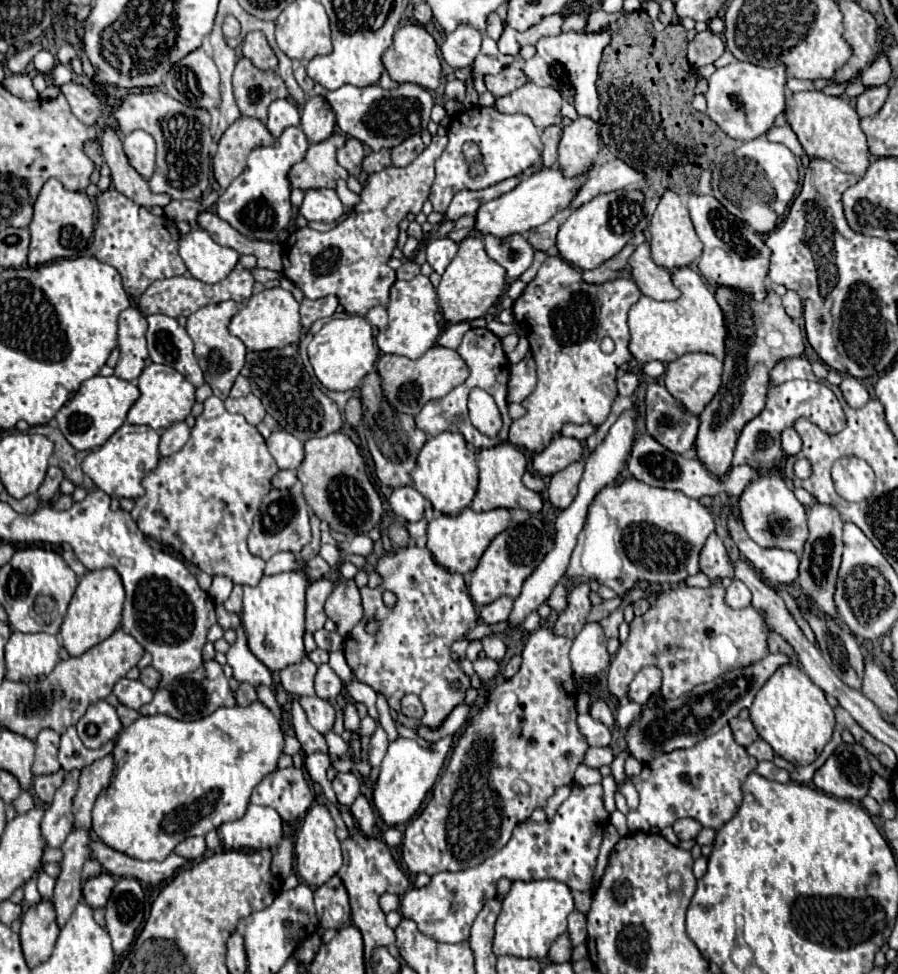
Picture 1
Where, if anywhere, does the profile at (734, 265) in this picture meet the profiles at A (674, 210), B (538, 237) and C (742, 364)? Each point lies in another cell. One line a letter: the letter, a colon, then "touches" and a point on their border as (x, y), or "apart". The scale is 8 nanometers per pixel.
A: touches (695, 230)
B: apart
C: touches (744, 293)

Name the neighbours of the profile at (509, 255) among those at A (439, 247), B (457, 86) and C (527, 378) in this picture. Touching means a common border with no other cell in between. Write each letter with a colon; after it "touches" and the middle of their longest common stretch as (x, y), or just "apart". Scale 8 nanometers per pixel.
A: apart
B: apart
C: apart

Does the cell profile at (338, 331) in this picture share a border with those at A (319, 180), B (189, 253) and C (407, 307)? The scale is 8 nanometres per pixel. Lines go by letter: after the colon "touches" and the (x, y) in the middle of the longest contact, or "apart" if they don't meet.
A: apart
B: apart
C: touches (376, 344)

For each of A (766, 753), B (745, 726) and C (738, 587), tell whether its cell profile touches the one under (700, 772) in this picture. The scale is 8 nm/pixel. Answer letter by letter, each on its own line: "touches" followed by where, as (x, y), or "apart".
A: touches (751, 755)
B: touches (733, 737)
C: apart

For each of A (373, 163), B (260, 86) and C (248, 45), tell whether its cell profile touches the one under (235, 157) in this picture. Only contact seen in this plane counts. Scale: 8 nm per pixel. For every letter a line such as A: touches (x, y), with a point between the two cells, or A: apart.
A: apart
B: touches (253, 117)
C: apart

